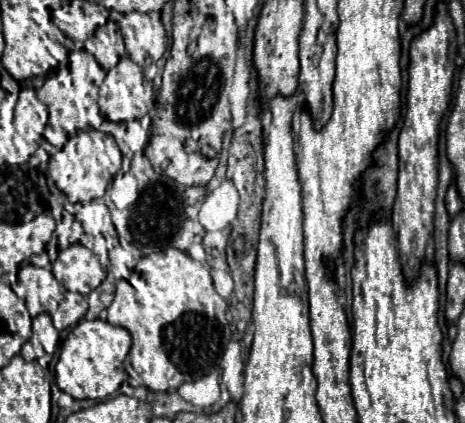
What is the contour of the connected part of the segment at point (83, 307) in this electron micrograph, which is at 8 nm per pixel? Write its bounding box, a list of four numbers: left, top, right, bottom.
[51,293,88,331]

